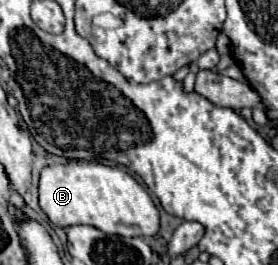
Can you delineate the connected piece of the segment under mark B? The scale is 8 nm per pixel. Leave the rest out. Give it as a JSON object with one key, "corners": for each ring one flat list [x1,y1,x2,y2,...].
{"corners":[[75,160,47,166,39,180,39,206,49,216,51,224,61,228,87,224,105,234,119,236,155,236,159,232,159,210,151,196,133,176,113,166]]}

